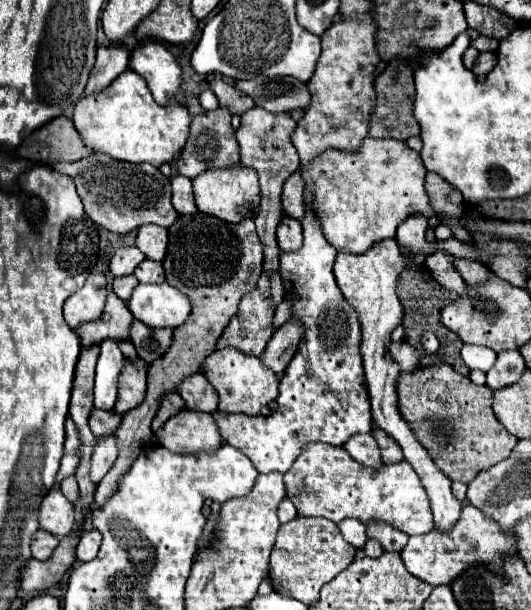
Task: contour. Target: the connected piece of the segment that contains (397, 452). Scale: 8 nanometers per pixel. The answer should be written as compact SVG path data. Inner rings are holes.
M372 433L372 435L374 435L374 439L376 439L378 445L380 445L382 461L384 461L384 463L398 463L398 461L404 459L400 445L398 445L388 433Z

